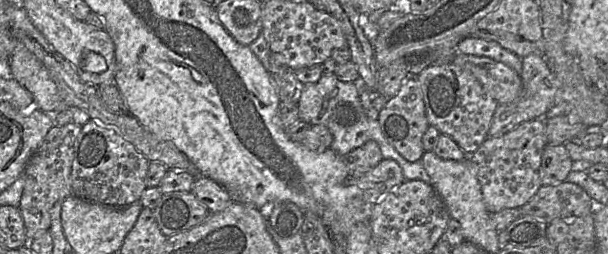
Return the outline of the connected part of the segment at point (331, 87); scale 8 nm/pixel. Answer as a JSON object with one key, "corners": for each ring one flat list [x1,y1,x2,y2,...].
{"corners":[[334,73,322,74,317,82,301,85,297,105,300,120,311,126,324,125,330,130,333,136,330,148,339,156,362,147,369,140,374,140,381,150,383,159,394,160,400,166,405,180,421,180,427,184,431,183,421,160,407,161,387,141,377,119,372,118,365,109,354,82,342,82]]}

